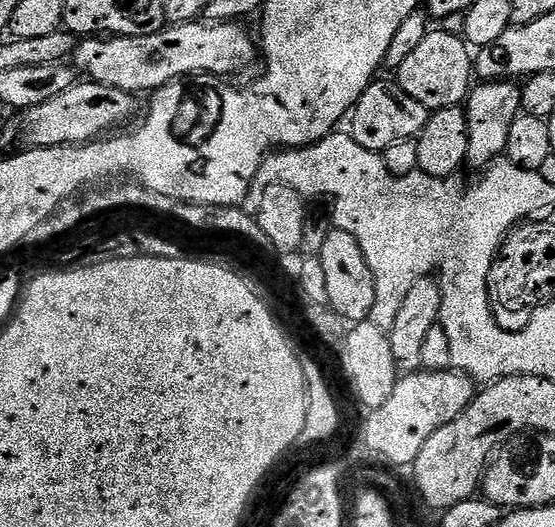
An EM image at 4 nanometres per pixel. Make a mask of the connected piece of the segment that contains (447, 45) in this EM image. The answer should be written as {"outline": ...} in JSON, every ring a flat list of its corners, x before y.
{"outline":[[433,28,419,43,419,48,415,48,415,52,411,52,411,56,407,56,407,60,396,67,395,81,401,85,403,92,407,92,407,96,415,96,415,100,419,100,419,104,426,106,431,112,461,106,468,99,475,82,475,58,462,35,448,34,440,28]]}

